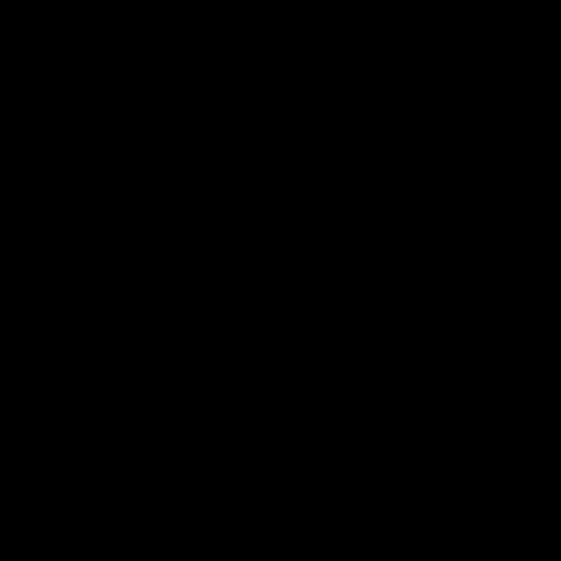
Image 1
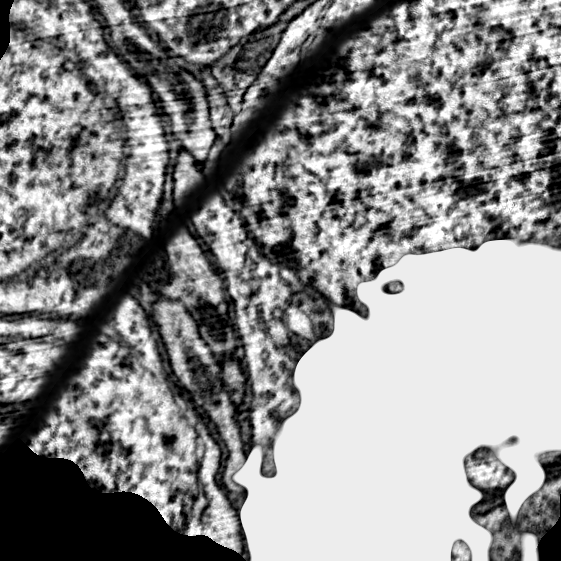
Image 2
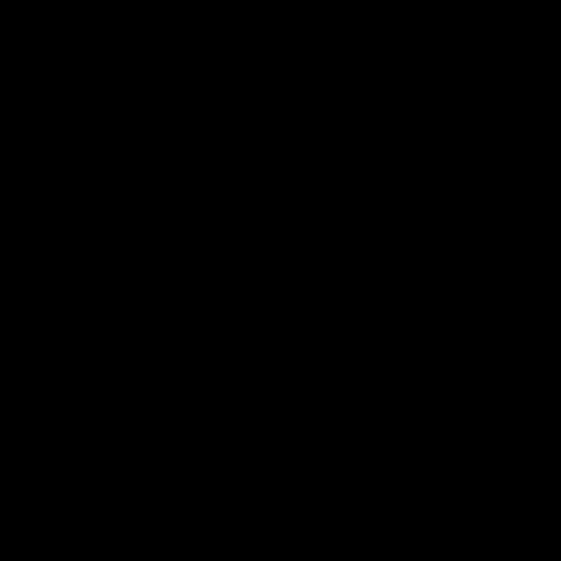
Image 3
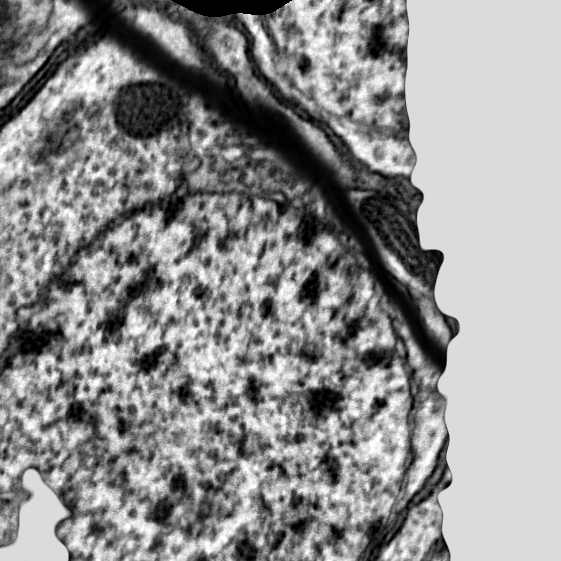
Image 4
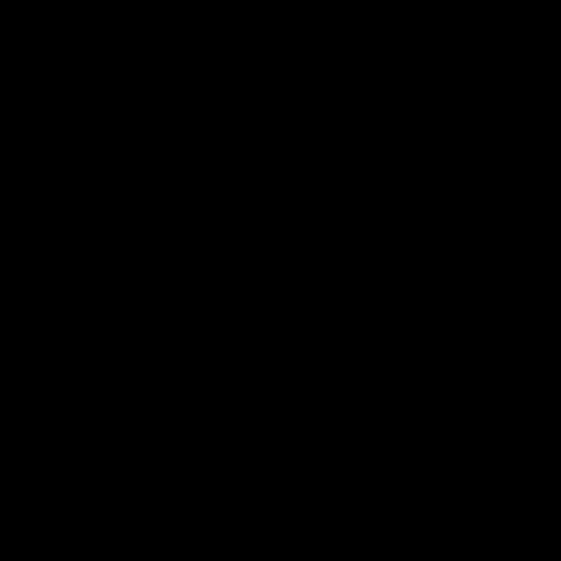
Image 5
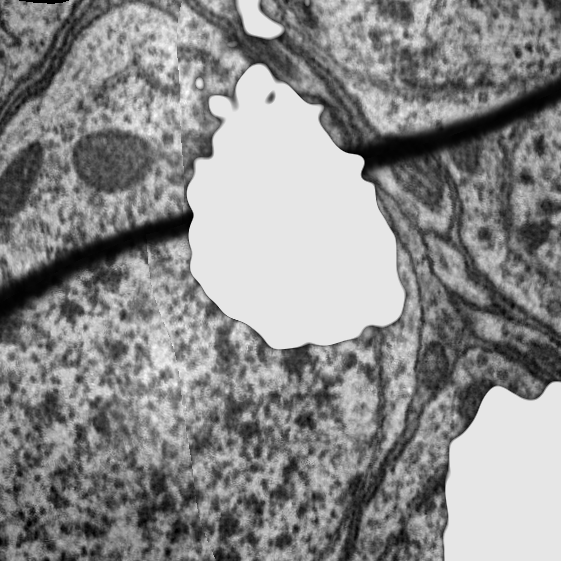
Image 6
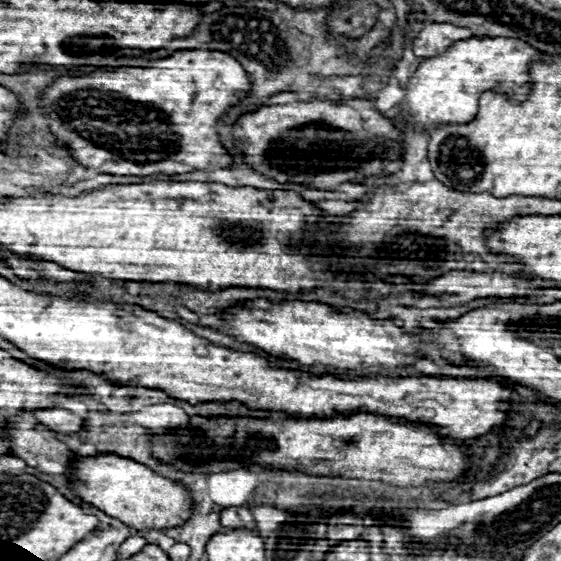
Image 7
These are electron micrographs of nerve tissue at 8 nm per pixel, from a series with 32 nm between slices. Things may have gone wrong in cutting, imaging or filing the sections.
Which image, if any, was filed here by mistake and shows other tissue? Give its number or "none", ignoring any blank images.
7

